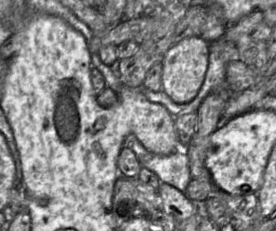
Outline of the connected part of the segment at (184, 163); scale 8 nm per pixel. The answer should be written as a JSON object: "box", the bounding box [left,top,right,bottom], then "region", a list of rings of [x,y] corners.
{"box":[125,135,192,193],"region":[[[134,135],[126,138],[125,146],[135,153],[142,167],[155,173],[161,182],[185,193],[192,179],[185,150],[179,149],[170,155],[158,155],[148,151]]]}

